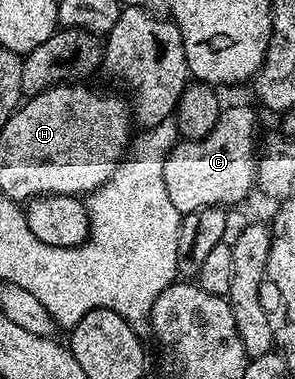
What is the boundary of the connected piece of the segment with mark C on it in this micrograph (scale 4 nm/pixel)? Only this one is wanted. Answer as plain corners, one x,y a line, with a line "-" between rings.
233,106
222,109
221,118
213,131
199,142
188,140
178,141
173,151
167,155
165,160
165,179
167,180
167,194
171,196
171,204
182,216
220,206
230,208
236,202
241,202
249,193
254,193
257,184
258,155
253,155
253,137
257,134
257,114
249,106

